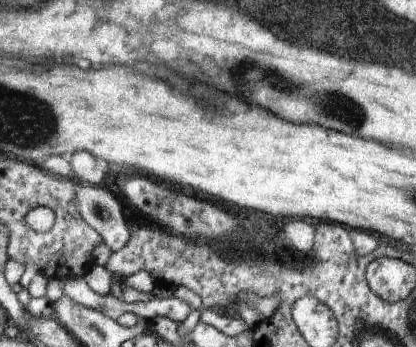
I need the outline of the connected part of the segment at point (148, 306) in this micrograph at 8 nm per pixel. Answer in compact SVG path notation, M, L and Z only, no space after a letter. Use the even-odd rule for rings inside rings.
M174 295L167 298L154 297L147 302L129 302L129 312L150 321L160 315L175 322L184 322L193 316L190 305Z

